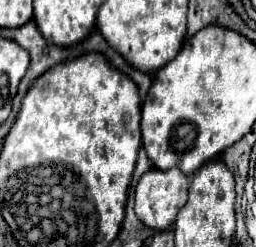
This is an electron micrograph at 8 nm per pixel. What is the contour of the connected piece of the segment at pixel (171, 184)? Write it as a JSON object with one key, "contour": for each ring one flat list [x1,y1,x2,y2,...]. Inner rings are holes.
{"contour":[[147,170,135,188,135,214,137,218,153,228,171,228,177,212,187,200,189,178,179,170]]}

